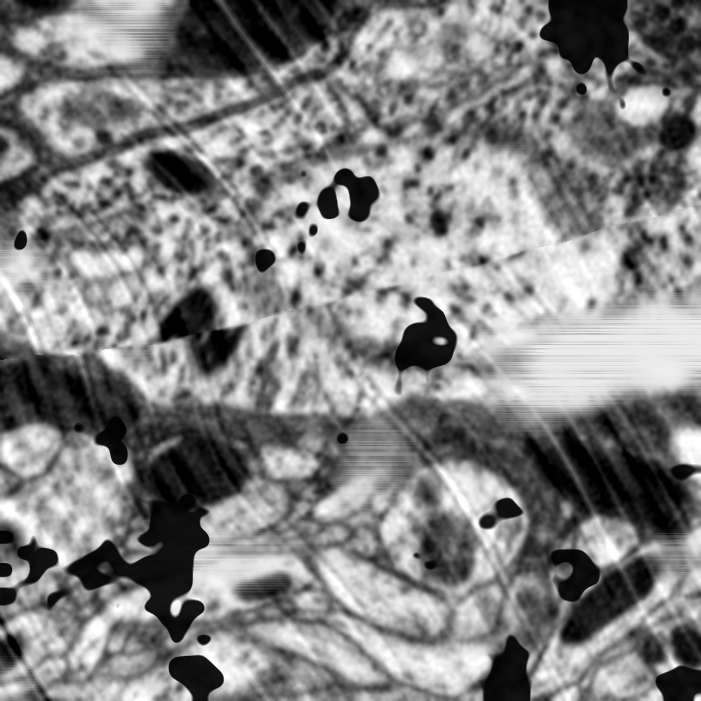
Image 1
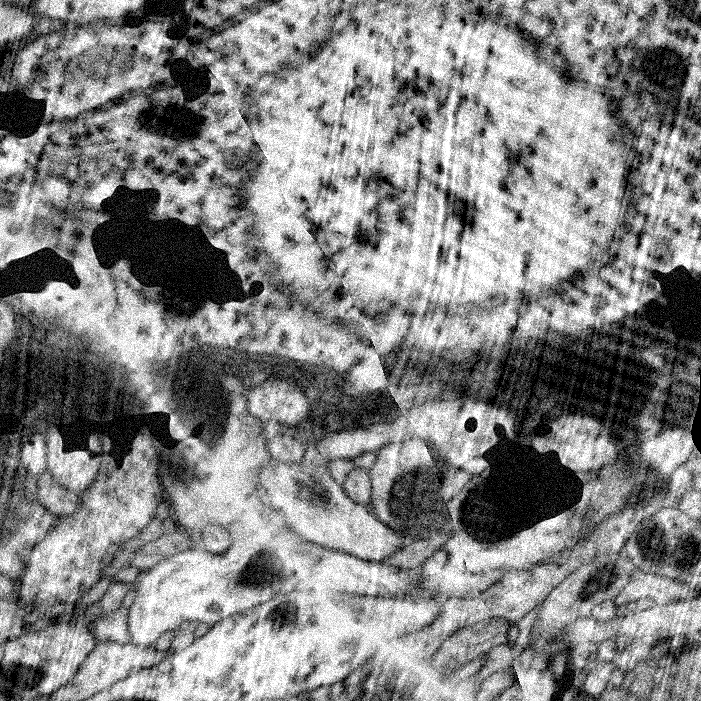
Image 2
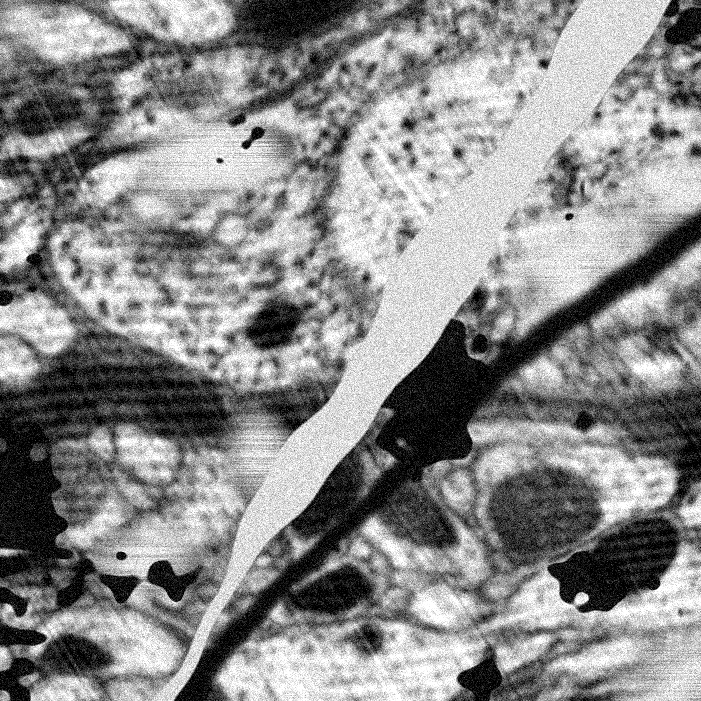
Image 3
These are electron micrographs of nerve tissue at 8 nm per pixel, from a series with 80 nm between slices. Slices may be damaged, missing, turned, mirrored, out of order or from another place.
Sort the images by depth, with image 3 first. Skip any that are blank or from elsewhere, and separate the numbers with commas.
3, 2, 1

